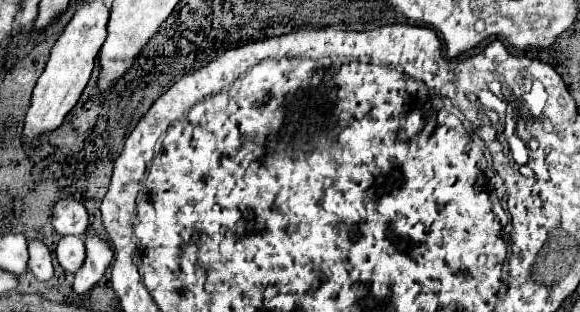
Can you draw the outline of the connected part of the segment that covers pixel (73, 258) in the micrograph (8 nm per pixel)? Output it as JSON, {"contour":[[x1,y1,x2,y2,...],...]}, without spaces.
{"contour":[[62,237,56,247,56,259,68,273,76,273,84,263,84,239,82,237]]}

